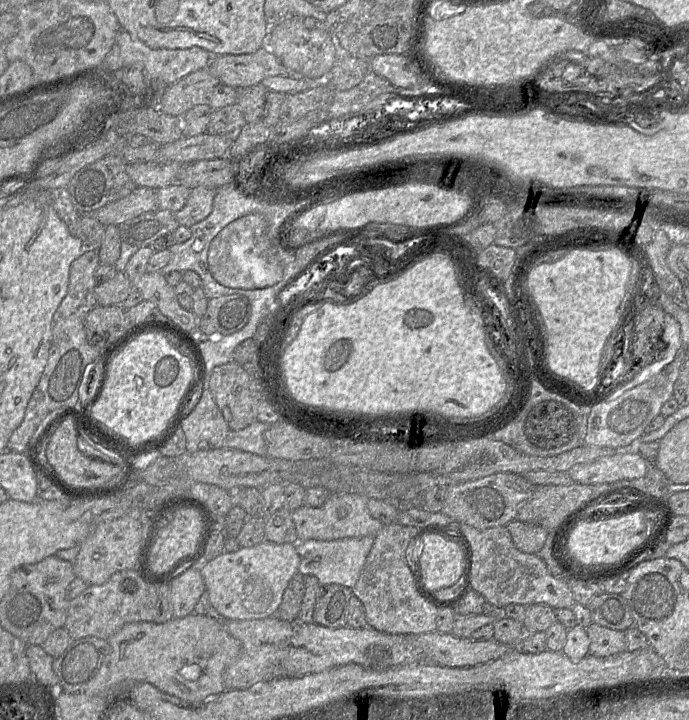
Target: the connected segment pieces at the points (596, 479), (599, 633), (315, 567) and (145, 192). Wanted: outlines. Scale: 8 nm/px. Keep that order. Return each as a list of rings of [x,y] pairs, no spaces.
[[[617,453],[592,463],[575,465],[568,473],[574,483],[613,483],[643,477],[647,472],[648,462],[650,461],[639,454]]]
[[[592,623],[586,628],[590,647],[589,654],[594,657],[607,657],[627,651],[625,631],[612,630]]]
[[[375,536],[342,538],[336,540],[305,540],[296,544],[300,557],[298,573],[315,576],[321,585],[340,584],[353,588],[371,551]]]
[[[137,186],[129,195],[110,202],[92,213],[101,224],[120,225],[143,213],[158,209],[156,190]]]

